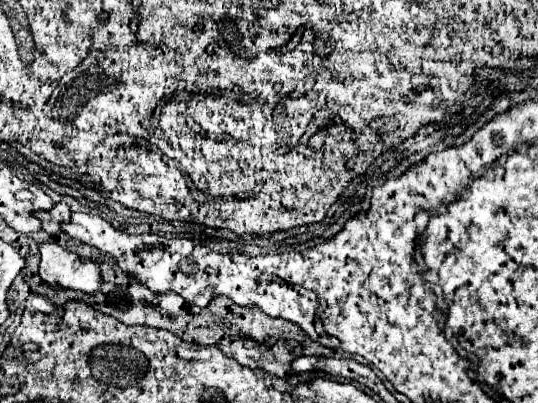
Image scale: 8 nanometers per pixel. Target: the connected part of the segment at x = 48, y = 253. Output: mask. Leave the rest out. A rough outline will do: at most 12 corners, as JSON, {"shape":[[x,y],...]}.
{"shape":[[54,242],[40,244],[40,278],[100,290],[100,268]]}

